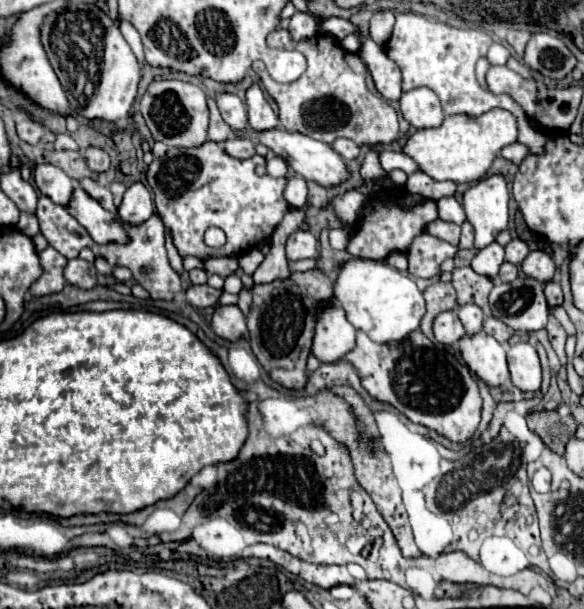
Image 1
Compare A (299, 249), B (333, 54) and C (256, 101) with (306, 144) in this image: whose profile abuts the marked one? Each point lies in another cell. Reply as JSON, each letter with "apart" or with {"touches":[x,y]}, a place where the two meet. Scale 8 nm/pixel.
{"A":"apart","B":{"touches":[305,135]},"C":{"touches":[265,129]}}

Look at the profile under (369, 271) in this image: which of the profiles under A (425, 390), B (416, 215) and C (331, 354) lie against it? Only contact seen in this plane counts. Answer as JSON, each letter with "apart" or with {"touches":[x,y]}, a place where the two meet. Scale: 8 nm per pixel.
{"A":{"touches":[385,343]},"B":{"touches":[371,259]},"C":{"touches":[345,315]}}

